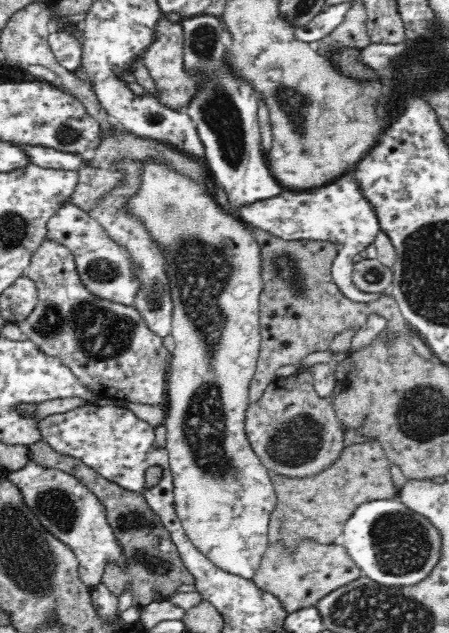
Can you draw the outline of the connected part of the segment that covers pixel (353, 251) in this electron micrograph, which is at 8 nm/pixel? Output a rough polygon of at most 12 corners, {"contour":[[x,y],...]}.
{"contour":[[349,173],[241,208],[245,224],[285,240],[332,242],[332,280],[369,302],[352,272],[381,231]]}

